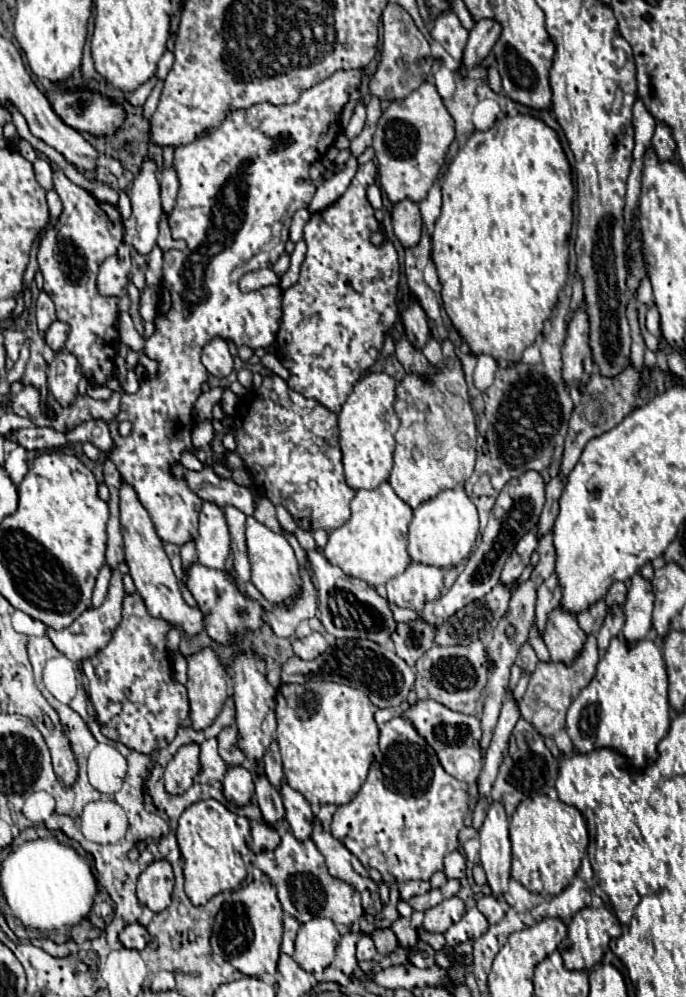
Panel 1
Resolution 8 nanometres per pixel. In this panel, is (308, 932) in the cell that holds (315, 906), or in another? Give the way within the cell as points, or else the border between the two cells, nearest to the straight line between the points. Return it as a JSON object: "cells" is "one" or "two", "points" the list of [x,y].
{"cells":"two","points":[[300,924],[308,923],[311,919],[314,918],[329,918],[331,919],[331,921],[334,921],[334,924],[336,925]]}

